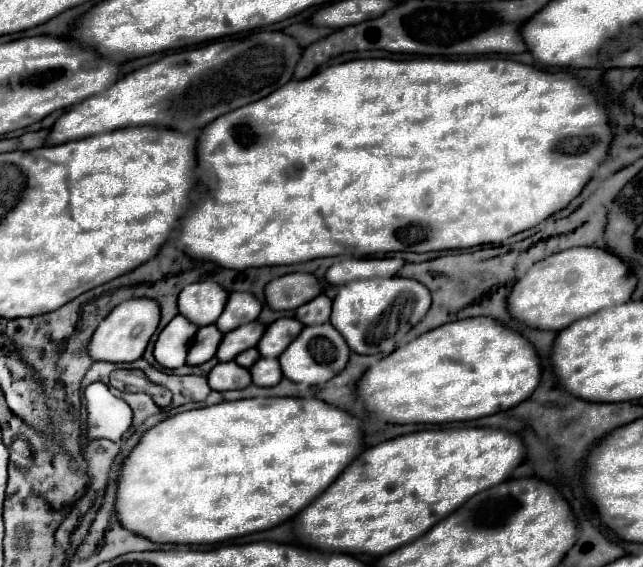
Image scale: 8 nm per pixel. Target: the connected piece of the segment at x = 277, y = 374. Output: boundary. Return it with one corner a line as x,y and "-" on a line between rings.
260,357
260,359
250,367
250,375
252,375
252,383
258,385
258,387
278,385
280,379
282,379
280,363
278,363
278,359
264,359
264,357

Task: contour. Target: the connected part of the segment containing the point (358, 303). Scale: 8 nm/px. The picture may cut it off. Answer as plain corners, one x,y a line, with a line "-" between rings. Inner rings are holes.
372,277
372,279
364,279
364,281
352,281
346,283
338,289
334,303
332,303
332,317
330,323
344,335
348,347
354,353
360,355
376,355
376,353
384,353
384,349
380,347
382,341
396,341
402,339
430,309
430,291
414,281
414,279
406,279
406,277

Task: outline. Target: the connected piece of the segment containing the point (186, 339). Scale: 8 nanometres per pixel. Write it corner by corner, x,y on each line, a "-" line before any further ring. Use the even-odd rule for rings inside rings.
176,315
158,335
154,357
166,369
176,369
184,365
188,355
188,343
192,343
192,335
196,335
196,325
186,317

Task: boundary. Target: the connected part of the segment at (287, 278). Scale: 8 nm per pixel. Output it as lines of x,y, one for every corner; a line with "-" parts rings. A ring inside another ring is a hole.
290,273
272,279
266,289
266,305
274,311
294,311
322,293
320,283
310,273

